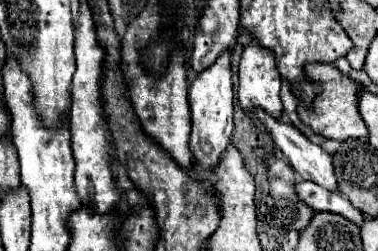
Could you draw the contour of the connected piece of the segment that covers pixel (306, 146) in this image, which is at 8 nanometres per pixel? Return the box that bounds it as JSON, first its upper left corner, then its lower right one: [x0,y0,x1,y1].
[252,110,338,192]

